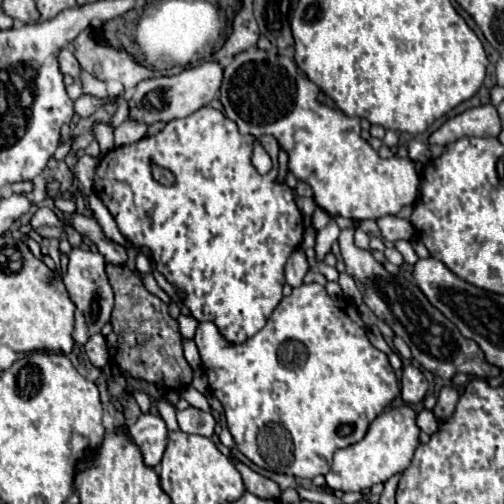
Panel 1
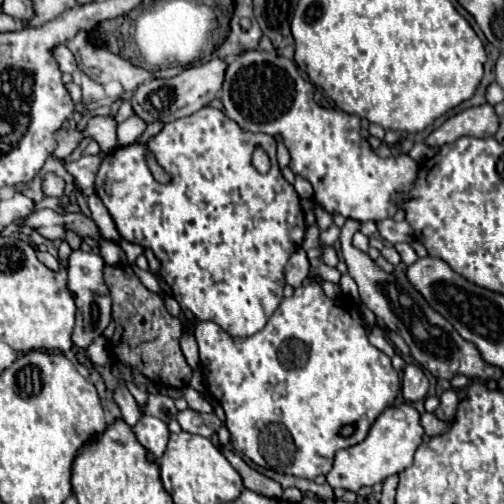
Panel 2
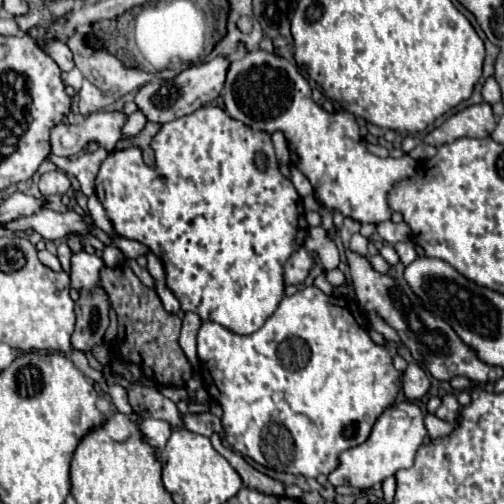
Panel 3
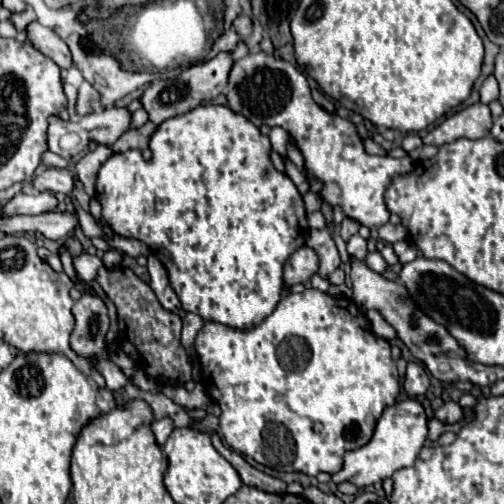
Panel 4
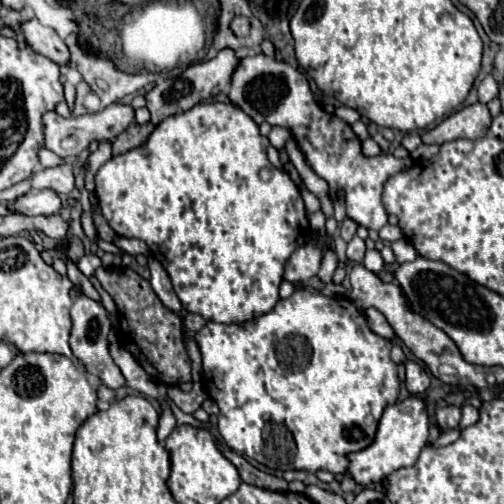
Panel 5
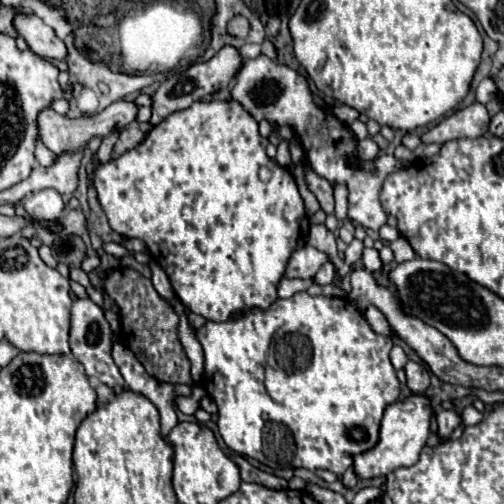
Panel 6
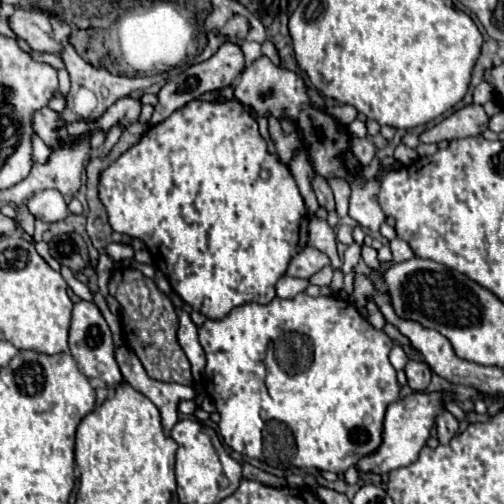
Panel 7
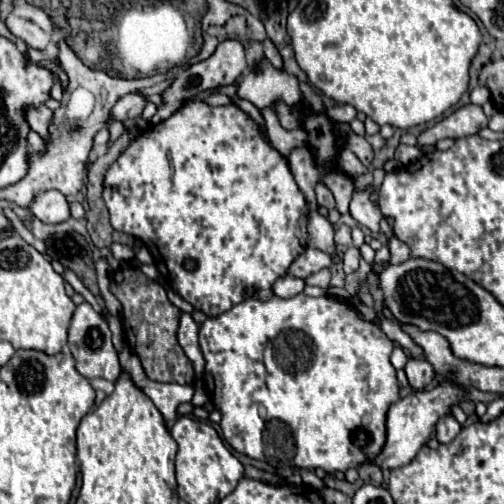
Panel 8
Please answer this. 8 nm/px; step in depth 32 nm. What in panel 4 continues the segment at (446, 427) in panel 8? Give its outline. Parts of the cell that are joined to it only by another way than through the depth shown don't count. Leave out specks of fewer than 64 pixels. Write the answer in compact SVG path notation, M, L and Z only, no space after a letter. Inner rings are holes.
M448 400L442 408L438 408L438 410L434 412L434 416L436 416L442 424L456 424L456 422L460 422L460 418L462 418L462 408L460 408L456 402Z

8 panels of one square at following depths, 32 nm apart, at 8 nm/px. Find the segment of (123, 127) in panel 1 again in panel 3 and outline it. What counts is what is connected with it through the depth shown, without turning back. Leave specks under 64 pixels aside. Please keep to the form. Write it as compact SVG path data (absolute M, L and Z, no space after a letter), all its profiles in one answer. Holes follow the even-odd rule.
M138 110L138 112L134 112L134 114L128 118L126 126L122 128L122 138L130 138L130 136L138 134L138 132L144 128L144 124L146 124L146 120L144 120L144 114L142 114L140 110Z

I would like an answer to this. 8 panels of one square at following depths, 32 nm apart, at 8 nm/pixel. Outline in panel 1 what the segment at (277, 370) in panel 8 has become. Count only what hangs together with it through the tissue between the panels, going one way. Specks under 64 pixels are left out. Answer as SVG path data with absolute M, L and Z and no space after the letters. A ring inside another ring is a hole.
M316 282L302 284L290 296L284 296L266 326L242 344L230 344L212 322L200 322L194 340L210 392L224 408L236 448L264 470L310 480L326 474L334 452L360 442L372 420L400 394L400 384L388 356L370 344L356 304L348 302L348 308L336 304L324 286Z

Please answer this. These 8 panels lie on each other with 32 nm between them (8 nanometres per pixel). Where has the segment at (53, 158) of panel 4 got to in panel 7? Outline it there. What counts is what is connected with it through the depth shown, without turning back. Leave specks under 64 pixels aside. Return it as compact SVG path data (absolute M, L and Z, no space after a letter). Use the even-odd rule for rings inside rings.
M32 134L32 152L38 162L46 162L50 156L50 148L42 142L42 138L38 134Z

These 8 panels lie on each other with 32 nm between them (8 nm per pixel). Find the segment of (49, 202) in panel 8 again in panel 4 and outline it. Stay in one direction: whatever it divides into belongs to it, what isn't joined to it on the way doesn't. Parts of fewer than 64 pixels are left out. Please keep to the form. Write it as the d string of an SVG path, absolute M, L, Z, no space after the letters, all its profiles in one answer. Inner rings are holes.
M38 192L38 196L34 194L18 194L14 196L10 202L4 204L4 214L2 216L16 216L16 214L44 214L44 212L52 212L58 206L58 200L52 192Z

